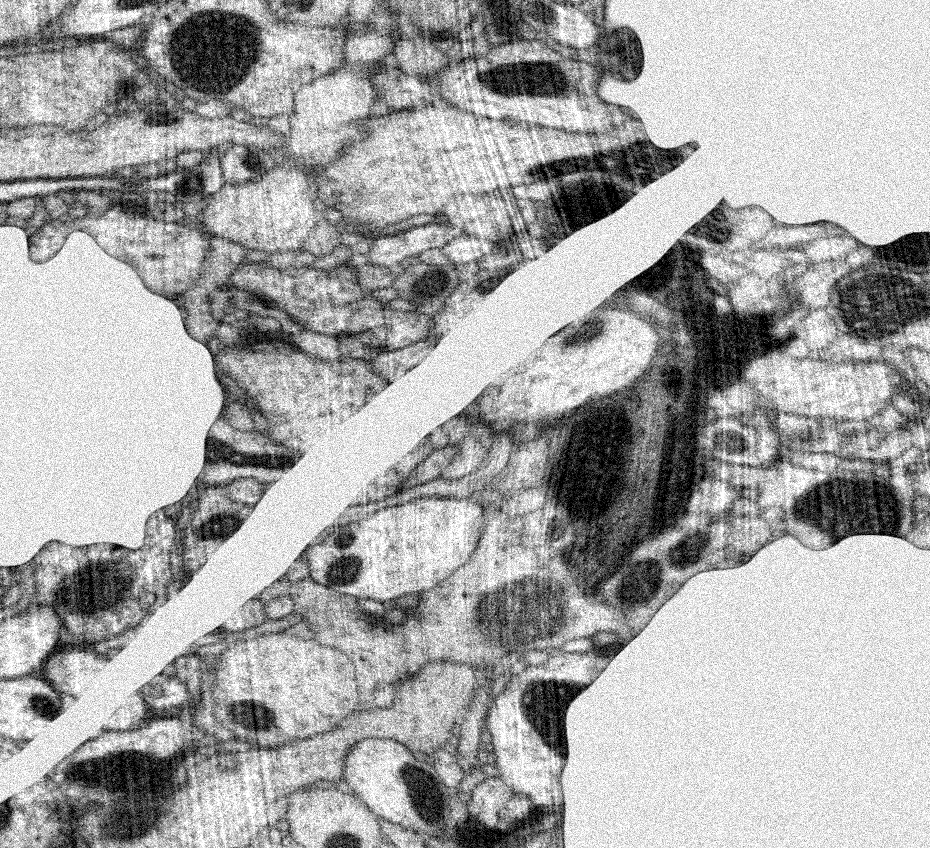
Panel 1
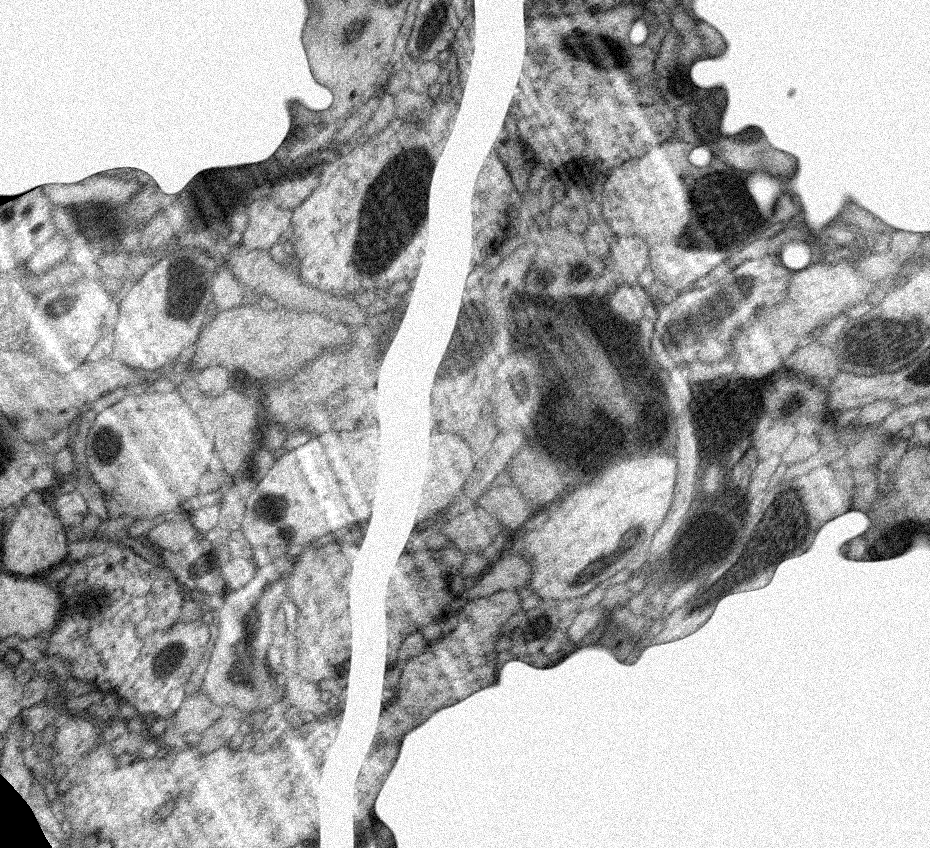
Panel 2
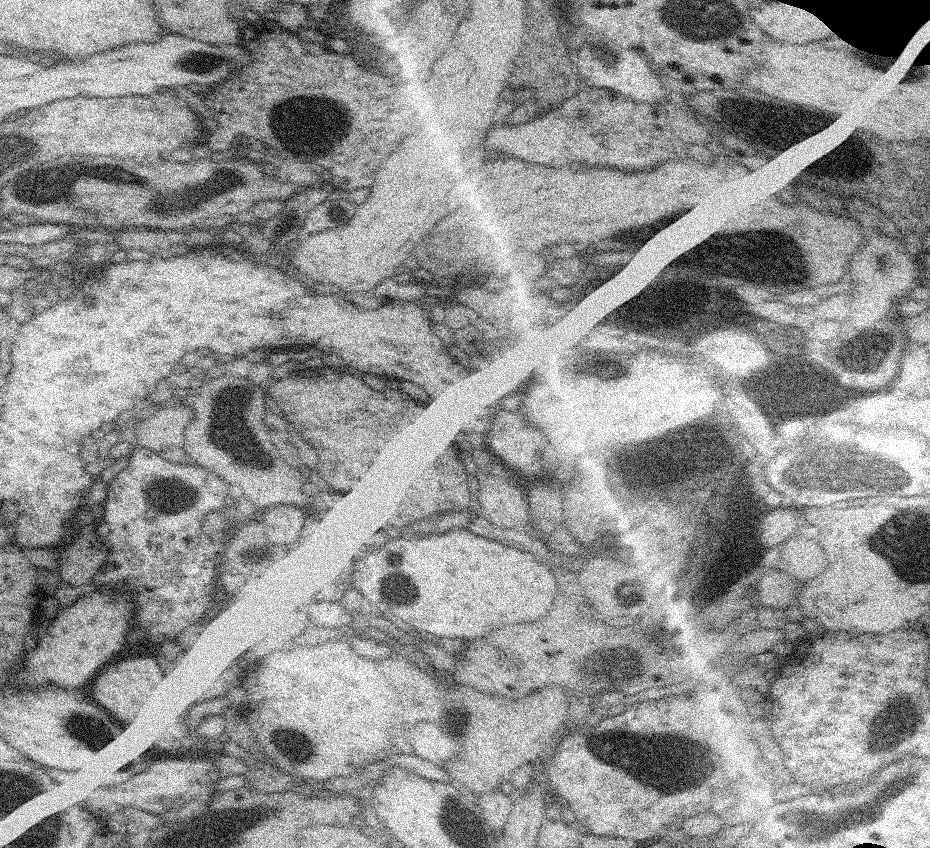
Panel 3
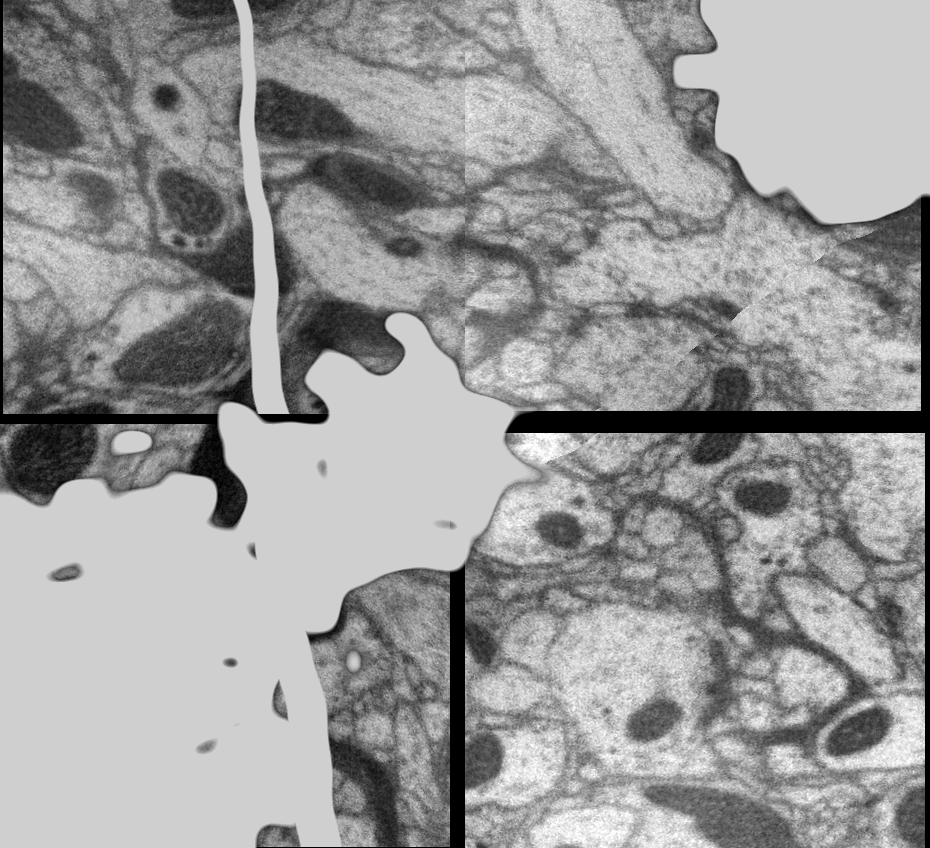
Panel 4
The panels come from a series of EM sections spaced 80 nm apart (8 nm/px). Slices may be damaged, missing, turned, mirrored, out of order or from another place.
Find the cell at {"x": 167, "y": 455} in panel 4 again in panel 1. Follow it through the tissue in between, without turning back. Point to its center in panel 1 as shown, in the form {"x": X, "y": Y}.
{"x": 750, "y": 534}

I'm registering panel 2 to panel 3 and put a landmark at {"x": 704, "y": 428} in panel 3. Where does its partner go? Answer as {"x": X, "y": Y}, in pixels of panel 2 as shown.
{"x": 660, "y": 439}

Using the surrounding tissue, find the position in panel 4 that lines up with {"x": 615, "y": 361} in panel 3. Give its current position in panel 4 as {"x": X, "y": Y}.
{"x": 407, "y": 247}

